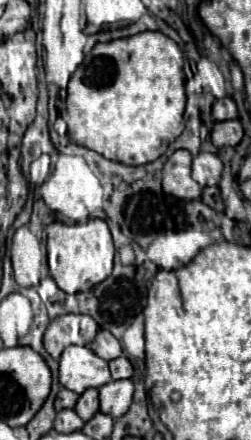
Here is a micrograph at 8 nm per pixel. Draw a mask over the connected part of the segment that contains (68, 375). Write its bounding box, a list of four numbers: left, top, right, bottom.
[60,345,110,393]

